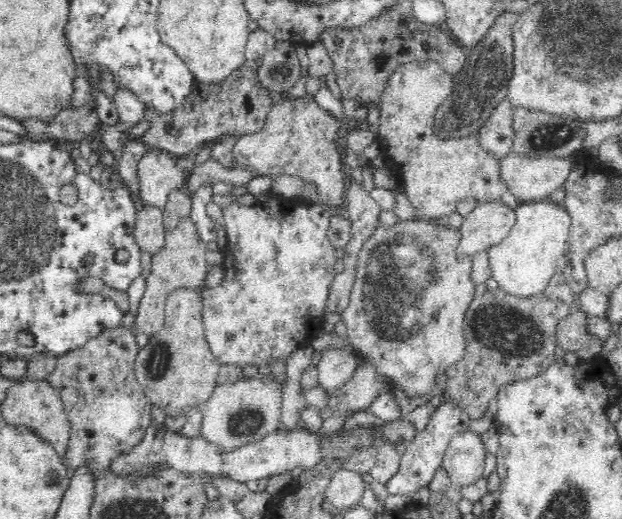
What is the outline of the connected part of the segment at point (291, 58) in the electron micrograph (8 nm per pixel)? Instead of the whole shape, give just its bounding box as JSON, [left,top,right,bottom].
[257,40,301,94]

